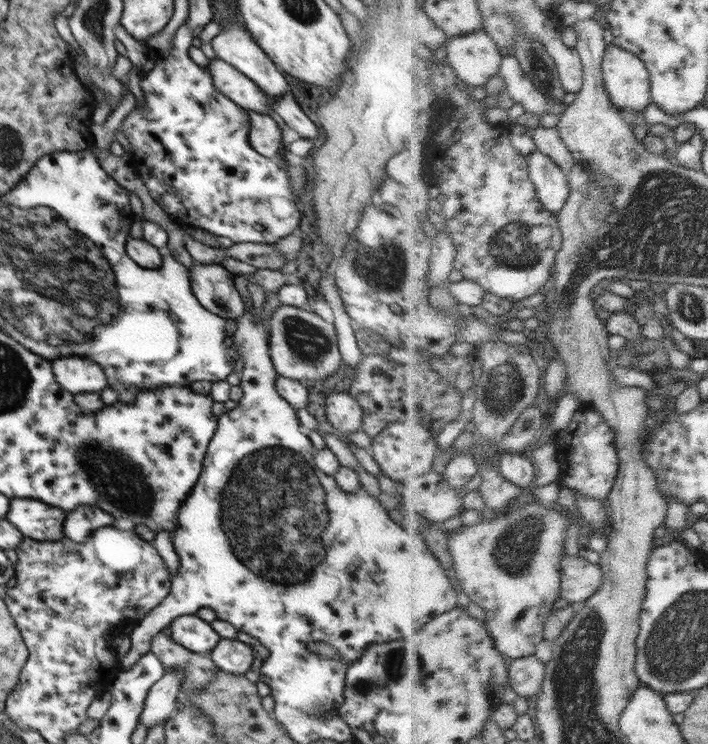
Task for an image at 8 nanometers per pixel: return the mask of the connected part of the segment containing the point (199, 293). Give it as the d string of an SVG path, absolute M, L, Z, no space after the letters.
M194 261L189 280L195 298L212 314L238 320L245 314L243 297L238 293L233 274L221 264L200 264Z

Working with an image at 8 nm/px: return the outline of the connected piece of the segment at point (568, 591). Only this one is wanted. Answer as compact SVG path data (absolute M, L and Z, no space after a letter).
M564 554L562 571L564 571L564 590L562 598L572 604L581 606L598 593L604 584L604 567L602 562L590 563L588 558Z

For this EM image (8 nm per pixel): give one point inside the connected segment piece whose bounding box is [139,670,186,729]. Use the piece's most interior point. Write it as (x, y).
(161, 701)

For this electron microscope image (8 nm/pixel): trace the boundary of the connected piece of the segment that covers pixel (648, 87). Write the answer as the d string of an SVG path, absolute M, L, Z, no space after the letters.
M609 45L603 68L614 104L627 114L644 112L653 102L653 78L642 57Z

